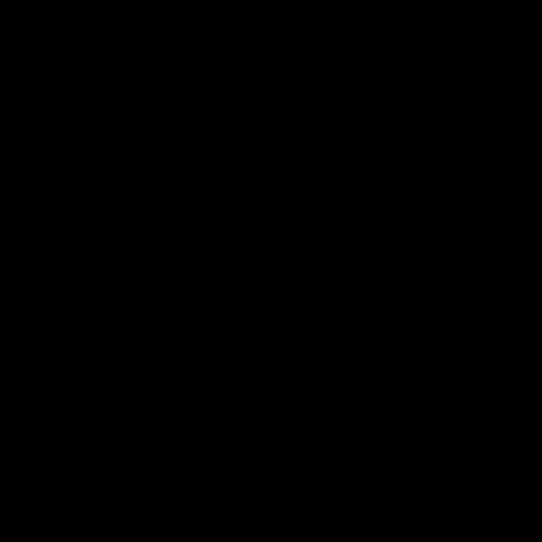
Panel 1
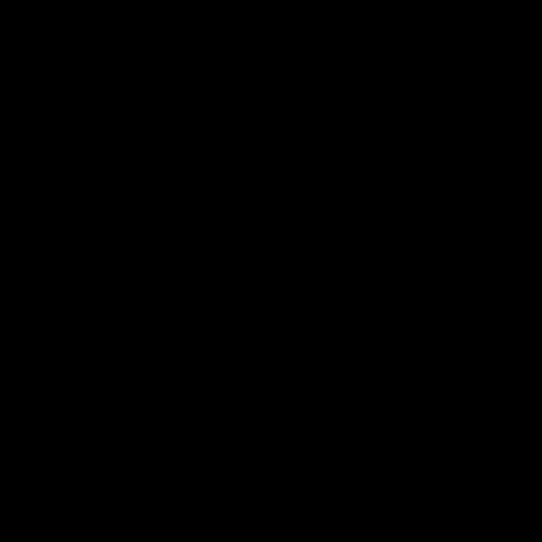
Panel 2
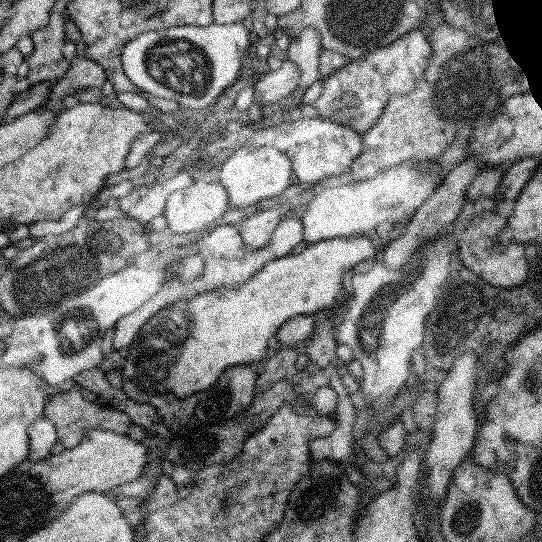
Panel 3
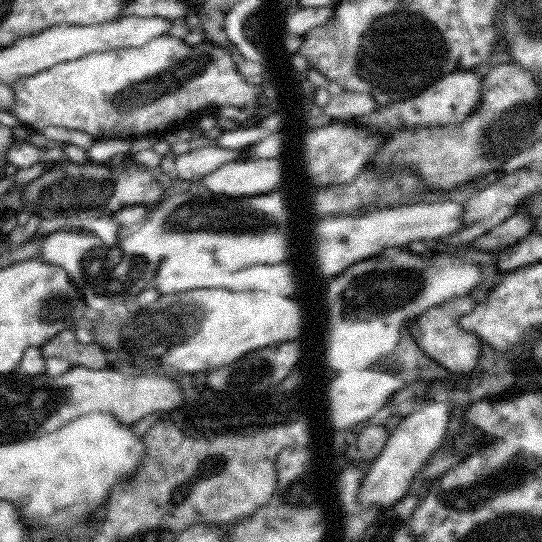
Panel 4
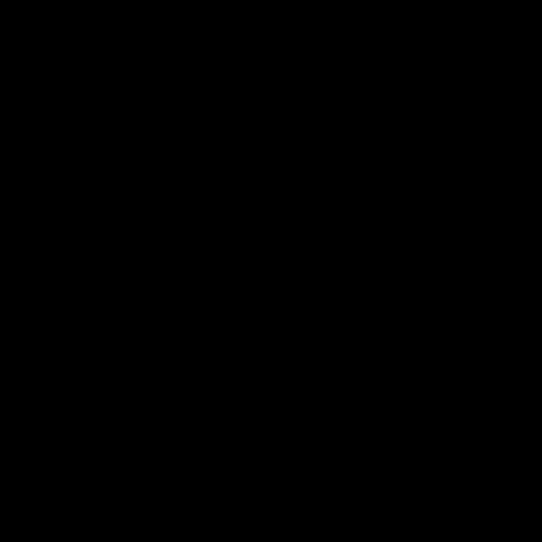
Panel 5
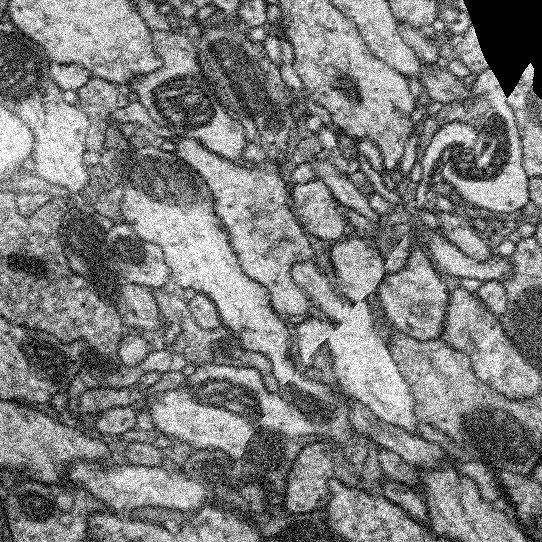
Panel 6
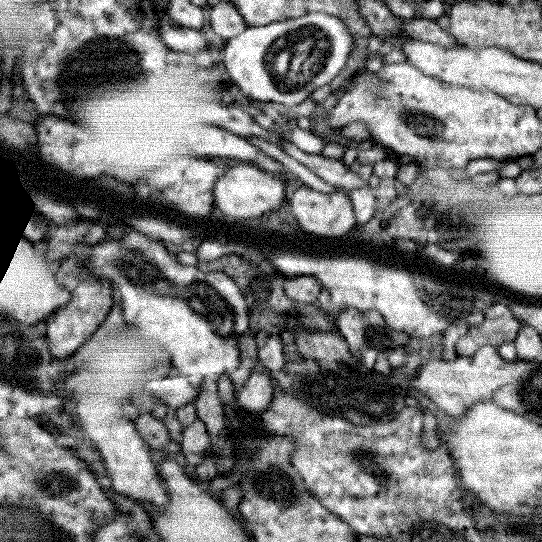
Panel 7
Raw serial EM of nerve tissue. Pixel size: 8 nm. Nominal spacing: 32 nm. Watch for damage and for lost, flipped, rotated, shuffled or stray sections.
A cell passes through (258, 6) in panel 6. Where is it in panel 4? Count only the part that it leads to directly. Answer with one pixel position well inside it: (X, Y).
(23, 155)

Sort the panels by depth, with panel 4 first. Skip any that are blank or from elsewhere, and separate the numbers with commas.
4, 7, 6, 3

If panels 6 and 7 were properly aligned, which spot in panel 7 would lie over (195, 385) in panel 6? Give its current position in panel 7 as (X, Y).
(236, 332)

